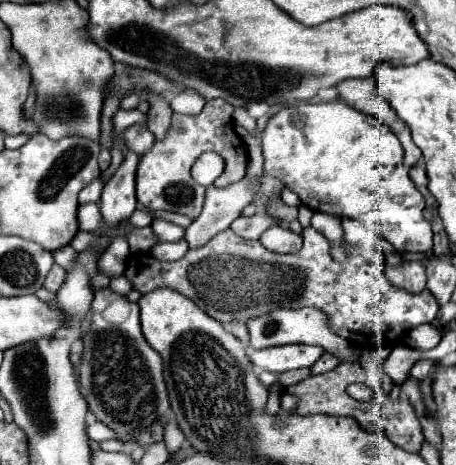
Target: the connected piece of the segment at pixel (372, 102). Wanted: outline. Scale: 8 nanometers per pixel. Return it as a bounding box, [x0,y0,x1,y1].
[337,75,421,167]

